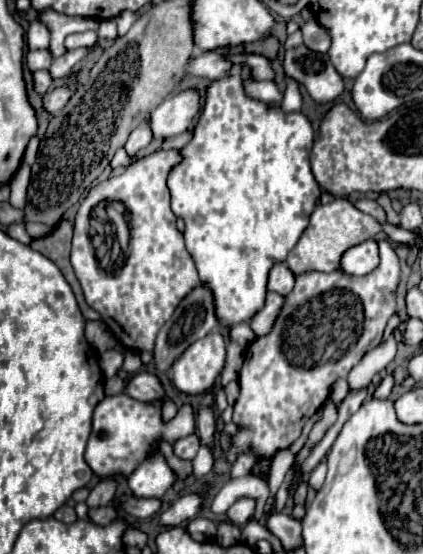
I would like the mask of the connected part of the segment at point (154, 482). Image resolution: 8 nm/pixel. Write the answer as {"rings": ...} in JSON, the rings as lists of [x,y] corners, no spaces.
{"rings":[[[161,450],[149,454],[139,464],[139,468],[129,476],[131,492],[143,498],[161,498],[175,482],[177,482],[177,474],[167,464]]]}

